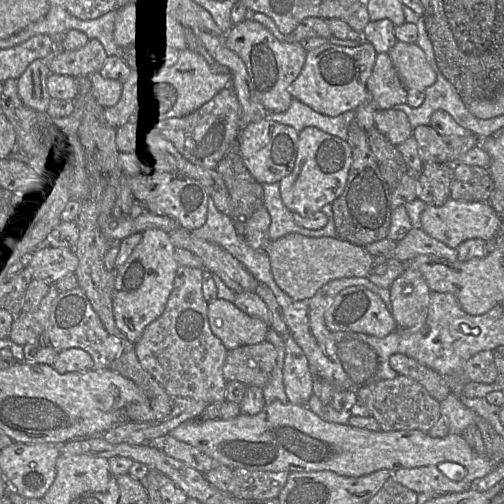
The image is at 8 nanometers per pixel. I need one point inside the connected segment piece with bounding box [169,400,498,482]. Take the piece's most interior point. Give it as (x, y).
(288, 437)

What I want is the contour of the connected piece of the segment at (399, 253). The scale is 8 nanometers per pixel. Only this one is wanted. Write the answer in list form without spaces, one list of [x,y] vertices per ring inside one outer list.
[[[412,228],[407,235],[396,243],[393,258],[408,263],[418,255],[431,254],[448,261],[456,261],[457,249],[429,236],[421,228]]]

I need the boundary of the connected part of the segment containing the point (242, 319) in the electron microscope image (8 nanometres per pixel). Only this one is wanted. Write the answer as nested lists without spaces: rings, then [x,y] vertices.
[[[217,298],[208,303],[207,310],[211,331],[228,351],[266,341],[270,326],[241,311],[233,302]]]

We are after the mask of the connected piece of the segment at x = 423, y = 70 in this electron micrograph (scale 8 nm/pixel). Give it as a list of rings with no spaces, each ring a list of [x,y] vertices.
[[[398,41],[390,49],[393,66],[408,91],[425,91],[436,81],[436,74],[417,43]]]

